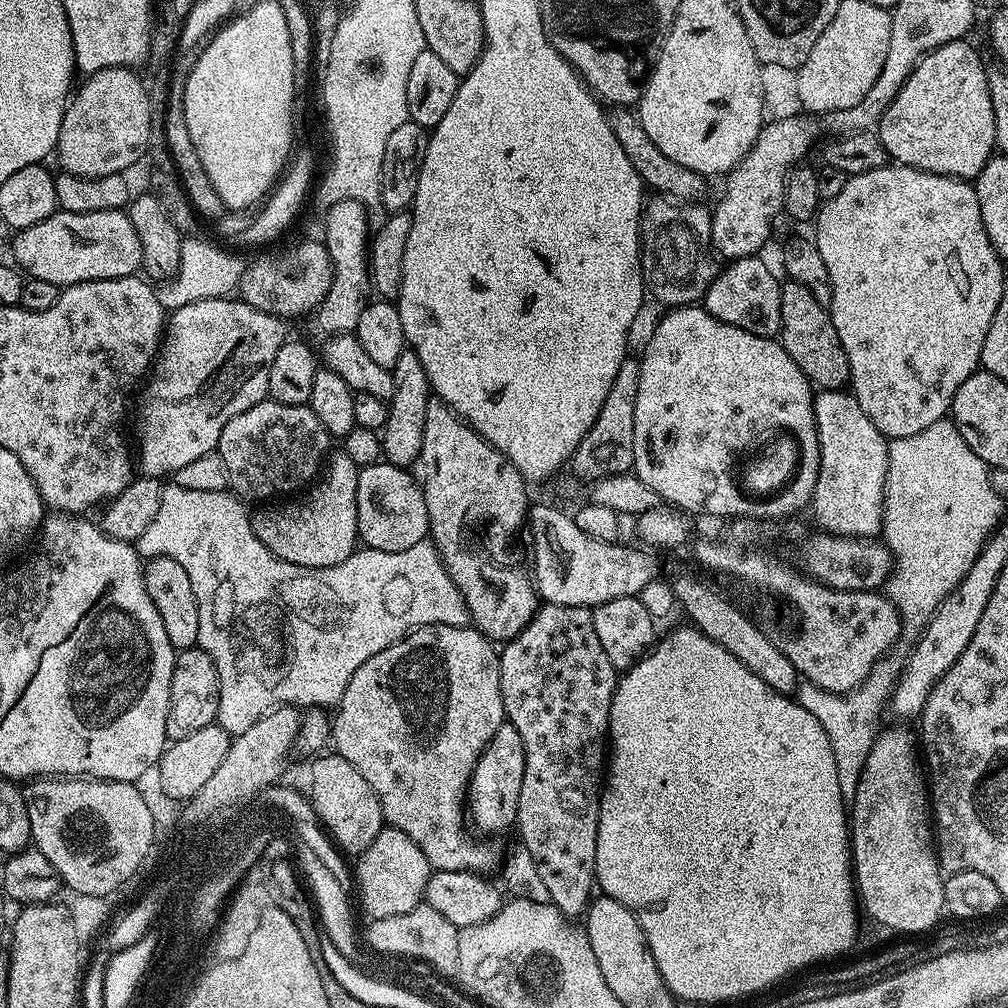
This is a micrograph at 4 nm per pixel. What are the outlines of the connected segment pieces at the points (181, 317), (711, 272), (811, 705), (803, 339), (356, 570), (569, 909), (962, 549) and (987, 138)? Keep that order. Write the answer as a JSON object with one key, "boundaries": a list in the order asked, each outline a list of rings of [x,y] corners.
{"boundaries":[[[[239,298],[195,300],[194,302],[190,302],[190,306],[182,306],[181,308],[175,309],[167,317],[166,327],[160,341],[160,347],[156,353],[156,359],[150,369],[150,375],[143,385],[143,388],[145,388],[144,393],[140,396],[140,405],[136,408],[136,444],[140,447],[138,468],[143,475],[168,478],[173,473],[182,470],[184,466],[189,466],[195,459],[202,458],[208,453],[215,453],[217,451],[220,442],[220,431],[226,426],[226,422],[230,418],[234,418],[238,414],[250,410],[250,406],[262,402],[268,396],[270,362],[274,362],[274,354],[278,354],[278,350],[284,345],[284,341],[289,339],[290,332],[288,332],[288,324],[289,321],[285,317],[275,316],[269,312],[251,308],[245,300]]],[[[656,194],[645,203],[642,209],[642,215],[640,218],[640,266],[644,273],[644,283],[647,291],[652,292],[661,300],[662,303],[668,304],[664,306],[688,306],[693,302],[699,301],[703,297],[704,292],[710,286],[710,282],[716,277],[718,271],[718,260],[714,255],[712,249],[712,212],[709,209],[703,208],[703,203],[700,202],[681,202],[679,200],[672,199],[671,196],[663,194]]],[[[896,654],[883,656],[870,670],[870,674],[854,690],[849,692],[825,692],[814,682],[801,679],[796,685],[794,699],[807,710],[811,716],[818,718],[822,730],[830,741],[830,748],[834,753],[834,762],[837,767],[838,787],[841,789],[842,800],[850,806],[857,794],[861,770],[876,737],[876,722],[880,718],[880,710],[889,703],[892,687],[902,671],[901,657]]],[[[785,279],[780,286],[782,298],[782,322],[778,339],[781,346],[798,362],[802,374],[812,381],[817,389],[843,389],[852,379],[850,362],[846,358],[846,350],[842,350],[842,342],[838,342],[838,330],[832,325],[832,313],[806,286],[797,280]]],[[[168,482],[161,487],[162,498],[158,502],[158,512],[154,514],[154,522],[142,530],[140,537],[134,541],[134,547],[141,557],[151,558],[153,556],[165,556],[174,558],[182,570],[186,570],[186,578],[190,578],[190,586],[194,590],[194,598],[198,606],[198,638],[196,643],[202,651],[210,654],[214,666],[218,670],[218,710],[216,711],[215,723],[220,725],[222,730],[228,732],[229,737],[236,737],[258,718],[265,716],[270,709],[281,706],[328,706],[324,704],[339,705],[342,694],[346,694],[346,686],[350,686],[350,678],[374,654],[389,648],[391,644],[396,644],[414,628],[424,628],[428,624],[441,624],[442,626],[465,627],[469,623],[470,617],[468,607],[464,601],[464,595],[454,586],[450,574],[446,574],[446,566],[438,554],[436,545],[431,539],[425,538],[410,550],[398,550],[397,552],[387,552],[386,550],[374,550],[364,546],[352,552],[350,558],[338,562],[338,566],[326,566],[325,568],[307,568],[306,566],[294,566],[294,562],[286,562],[278,558],[269,548],[262,546],[262,542],[254,534],[252,529],[252,517],[249,509],[242,503],[239,496],[228,490],[194,490],[186,486],[180,486],[175,482]]],[[[541,603],[537,607],[534,618],[512,640],[507,641],[499,649],[500,653],[500,689],[502,690],[502,706],[507,723],[518,730],[522,738],[522,746],[526,750],[526,774],[522,774],[522,794],[518,794],[518,810],[516,811],[515,831],[520,831],[519,843],[524,844],[536,863],[536,870],[542,878],[543,885],[549,891],[550,903],[565,918],[576,918],[587,909],[590,903],[588,891],[596,884],[596,843],[598,842],[598,814],[600,813],[600,793],[602,777],[606,772],[606,741],[608,740],[608,719],[610,706],[614,698],[614,690],[618,679],[618,670],[606,658],[606,650],[602,650],[602,642],[598,642],[598,634],[594,634],[594,618],[591,608],[582,606],[566,606],[562,604]]],[[[945,418],[938,422],[933,422],[931,426],[926,426],[926,430],[918,430],[918,434],[910,434],[910,438],[898,438],[888,440],[888,469],[886,470],[886,486],[884,487],[884,523],[882,525],[882,539],[892,555],[892,573],[888,576],[886,585],[886,595],[888,601],[898,610],[900,615],[900,634],[908,642],[915,641],[916,637],[924,631],[933,613],[949,594],[962,582],[962,578],[967,574],[974,558],[978,556],[985,541],[996,530],[1001,523],[1000,515],[1004,512],[1004,504],[1000,501],[1000,496],[996,493],[996,488],[992,485],[993,473],[988,465],[966,446],[966,438],[958,434],[958,426],[951,418]]],[[[955,40],[920,59],[882,114],[878,135],[895,163],[971,181],[997,151],[988,68],[968,43]]]]}

